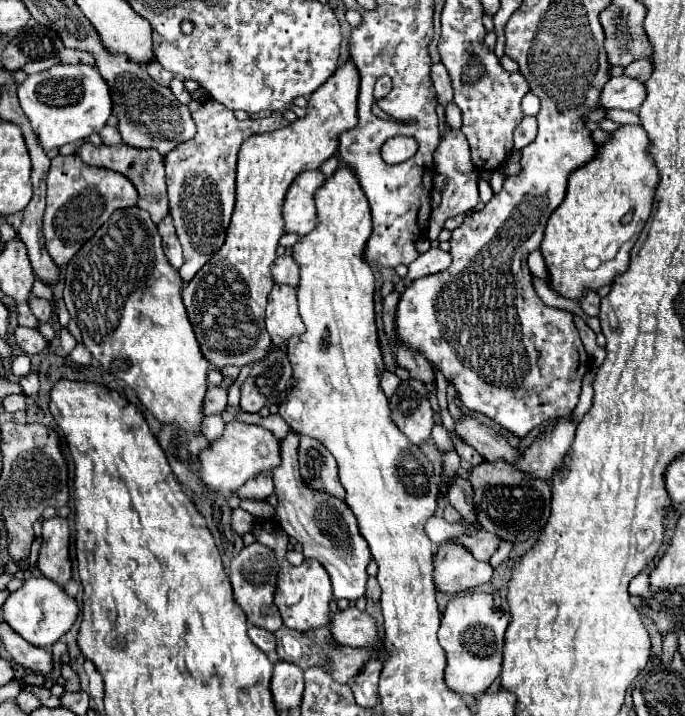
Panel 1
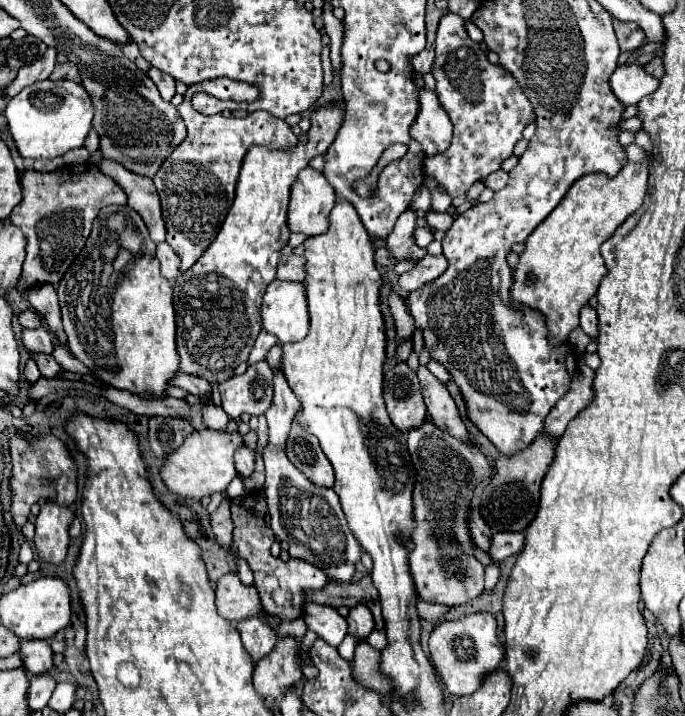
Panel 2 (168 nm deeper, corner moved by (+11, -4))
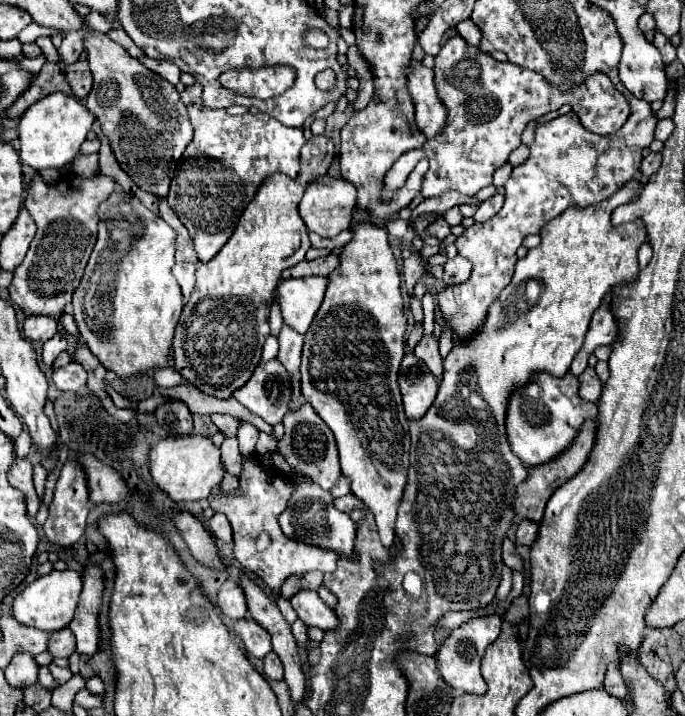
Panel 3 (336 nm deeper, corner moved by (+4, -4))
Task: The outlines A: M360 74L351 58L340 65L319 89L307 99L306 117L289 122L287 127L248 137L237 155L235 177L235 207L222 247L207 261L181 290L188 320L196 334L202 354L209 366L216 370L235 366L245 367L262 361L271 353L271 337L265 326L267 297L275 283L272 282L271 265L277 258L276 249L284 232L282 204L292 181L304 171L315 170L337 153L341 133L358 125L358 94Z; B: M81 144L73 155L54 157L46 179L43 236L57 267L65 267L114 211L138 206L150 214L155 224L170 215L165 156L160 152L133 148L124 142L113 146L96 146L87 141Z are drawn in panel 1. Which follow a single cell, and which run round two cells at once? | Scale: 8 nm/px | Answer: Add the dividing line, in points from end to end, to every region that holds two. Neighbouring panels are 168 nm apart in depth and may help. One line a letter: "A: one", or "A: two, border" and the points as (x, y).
A: one
B: two, border (73, 155), (91, 167), (103, 167), (121, 172), (137, 190), (137, 205)

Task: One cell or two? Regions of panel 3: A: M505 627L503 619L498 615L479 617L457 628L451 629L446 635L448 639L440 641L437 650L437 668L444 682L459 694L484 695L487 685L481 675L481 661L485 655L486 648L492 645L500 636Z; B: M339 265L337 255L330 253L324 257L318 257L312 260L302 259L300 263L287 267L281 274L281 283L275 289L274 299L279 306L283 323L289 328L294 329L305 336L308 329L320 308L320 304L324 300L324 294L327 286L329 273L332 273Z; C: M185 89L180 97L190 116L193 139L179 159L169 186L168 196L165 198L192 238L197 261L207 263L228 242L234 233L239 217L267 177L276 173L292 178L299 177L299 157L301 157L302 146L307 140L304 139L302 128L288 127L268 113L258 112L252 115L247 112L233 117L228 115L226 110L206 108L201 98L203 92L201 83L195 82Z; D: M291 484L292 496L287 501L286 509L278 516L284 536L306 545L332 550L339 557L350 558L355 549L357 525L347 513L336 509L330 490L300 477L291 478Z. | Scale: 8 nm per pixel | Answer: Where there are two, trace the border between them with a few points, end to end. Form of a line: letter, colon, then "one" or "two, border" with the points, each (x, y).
A: one
B: two, border (325, 276), (306, 275), (282, 279)
C: one
D: one

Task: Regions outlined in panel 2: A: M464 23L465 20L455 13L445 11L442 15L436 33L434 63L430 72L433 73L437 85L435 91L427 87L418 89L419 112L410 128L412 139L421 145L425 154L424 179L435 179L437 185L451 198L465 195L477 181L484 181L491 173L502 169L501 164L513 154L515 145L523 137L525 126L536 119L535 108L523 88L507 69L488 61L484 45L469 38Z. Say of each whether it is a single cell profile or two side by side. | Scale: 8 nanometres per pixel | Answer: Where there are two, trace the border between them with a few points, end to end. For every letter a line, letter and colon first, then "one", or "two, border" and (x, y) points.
A: two, border (435, 90), (438, 100), (452, 125), (452, 135), (450, 144), (445, 150), (425, 155)

